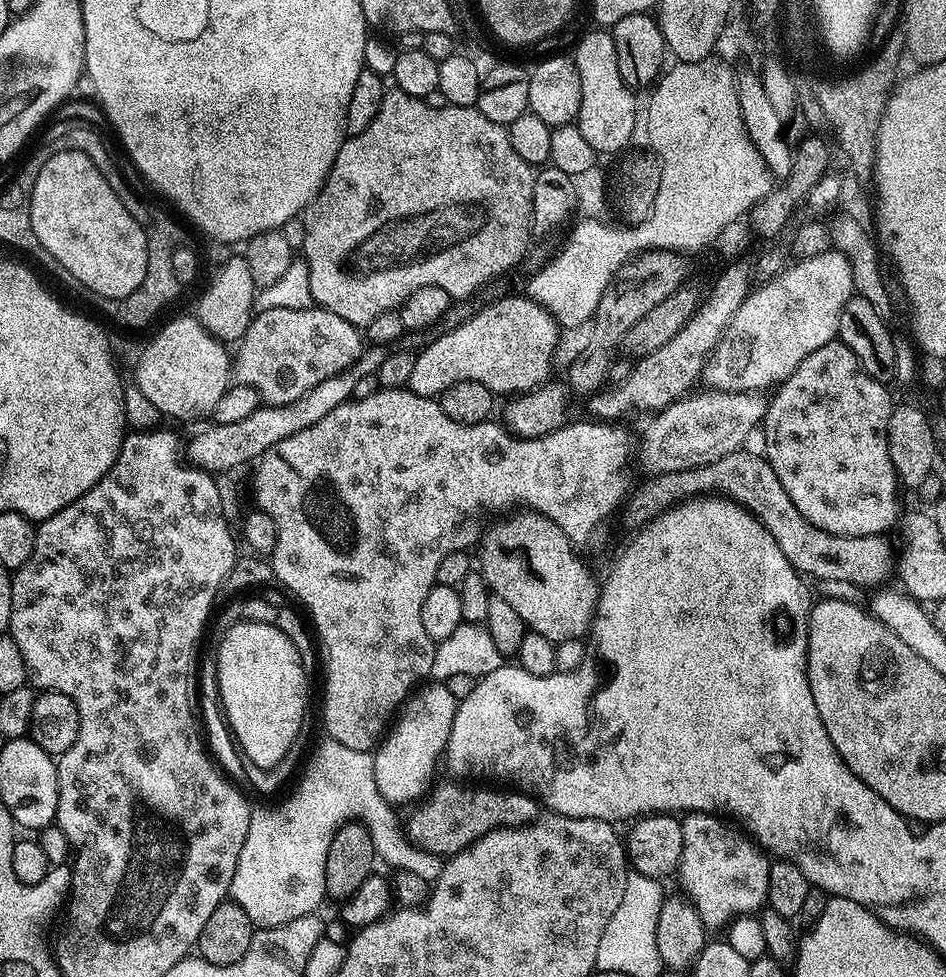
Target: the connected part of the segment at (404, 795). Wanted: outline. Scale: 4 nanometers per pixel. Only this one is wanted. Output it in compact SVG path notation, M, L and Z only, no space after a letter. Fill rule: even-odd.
M444 682L425 683L409 695L372 758L374 782L378 782L378 790L389 804L401 806L408 798L416 800L429 791L433 783L432 775L436 772L436 763L439 760L441 763L448 747L457 703L454 694L450 694L447 683Z

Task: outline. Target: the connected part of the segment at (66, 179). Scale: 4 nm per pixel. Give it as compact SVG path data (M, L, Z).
M66 150L65 153L54 154L42 170L38 170L38 178L34 182L32 201L30 202L30 218L33 222L34 234L38 242L54 258L58 258L61 269L69 272L84 288L89 288L101 301L122 300L142 286L142 278L146 278L148 265L148 241L145 225L139 224L122 206L118 194L110 186L110 182L94 166L92 159L78 150Z

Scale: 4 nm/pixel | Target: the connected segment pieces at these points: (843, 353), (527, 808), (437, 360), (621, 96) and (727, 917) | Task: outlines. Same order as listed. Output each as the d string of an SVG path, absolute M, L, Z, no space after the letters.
M833 342L826 346L818 346L818 350L814 350L814 354L810 354L810 358L802 358L802 362L794 370L794 374L786 377L784 383L775 389L769 399L768 409L762 421L762 433L764 432L762 455L765 460L770 462L774 474L778 474L778 482L782 482L786 494L790 494L790 502L794 502L794 506L798 506L800 513L811 524L818 526L824 532L835 536L879 536L887 533L887 528L896 520L898 481L894 466L890 462L890 450L888 449L888 423L894 407L894 399L892 400L891 394L888 393L888 388L889 385L885 381L870 378L870 374L866 374L866 370L862 370L858 358L854 358L854 350L850 350L842 343Z
M472 782L437 783L417 803L417 808L406 820L406 836L418 848L424 848L433 855L447 858L455 856L474 841L499 828L525 828L537 819L538 804L527 792L505 790L500 786L475 788Z
M524 294L504 296L501 300L478 309L457 328L452 328L449 332L442 333L437 340L430 341L424 352L417 351L408 388L419 396L439 398L446 390L450 390L450 386L460 382L478 382L497 397L516 398L549 383L548 375L552 372L552 359L556 356L556 343L559 342L560 335L562 332L556 319L541 304L528 299Z
M608 30L588 32L576 44L574 59L578 66L578 78L582 78L582 106L578 110L574 123L582 130L586 142L594 146L598 154L604 152L620 152L632 140L636 132L636 100L633 89L622 82L622 74L618 74L618 54L614 50L612 33Z
M687 813L681 824L683 854L678 877L705 927L722 928L735 917L759 911L767 903L769 890L771 861L767 853L747 833L713 813Z

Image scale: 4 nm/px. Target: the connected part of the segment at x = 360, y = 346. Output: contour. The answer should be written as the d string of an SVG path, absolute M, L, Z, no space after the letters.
M319 306L310 308L303 308L302 310L266 310L265 312L259 311L253 315L250 326L246 330L246 334L240 341L238 341L237 352L234 352L234 376L239 383L246 386L254 386L254 390L258 390L261 401L265 405L271 404L284 404L294 402L302 395L306 394L308 390L314 389L320 382L324 382L328 378L338 375L340 372L345 372L357 359L359 359L361 352L366 348L366 340L362 335L361 329L357 325L346 322L346 318L338 318L338 314L330 314L330 310Z

